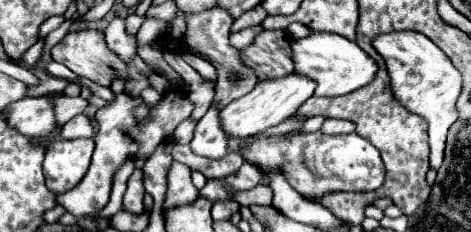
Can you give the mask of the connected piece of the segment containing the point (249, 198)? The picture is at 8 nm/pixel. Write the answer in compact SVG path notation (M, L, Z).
M258 185L247 191L235 192L232 200L238 202L241 206L251 205L271 205L273 192L270 186Z

